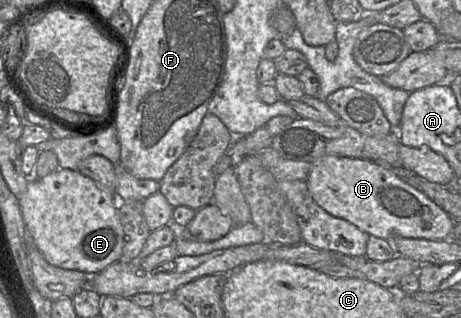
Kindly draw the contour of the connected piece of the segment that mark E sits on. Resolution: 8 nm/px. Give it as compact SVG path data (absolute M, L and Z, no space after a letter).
M59 168L43 178L29 178L19 206L26 229L51 265L93 276L120 260L123 228L118 200L78 170Z

